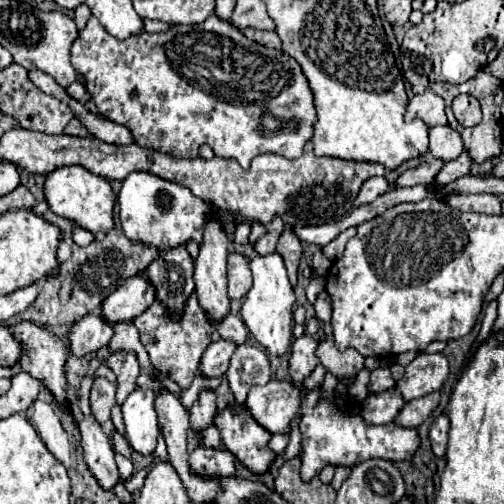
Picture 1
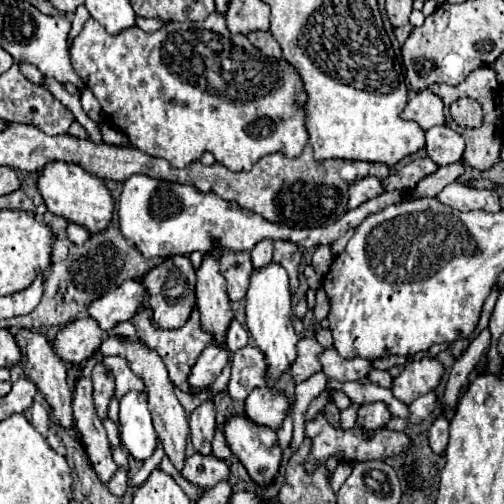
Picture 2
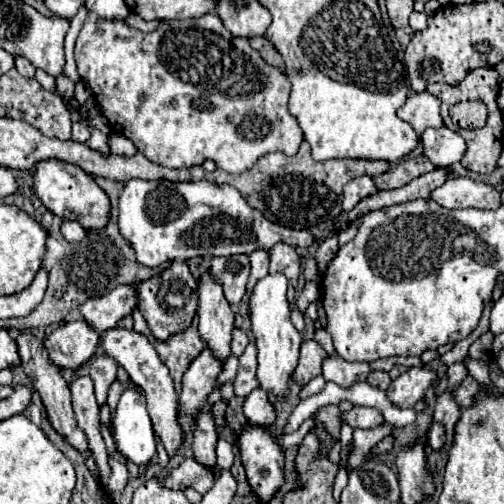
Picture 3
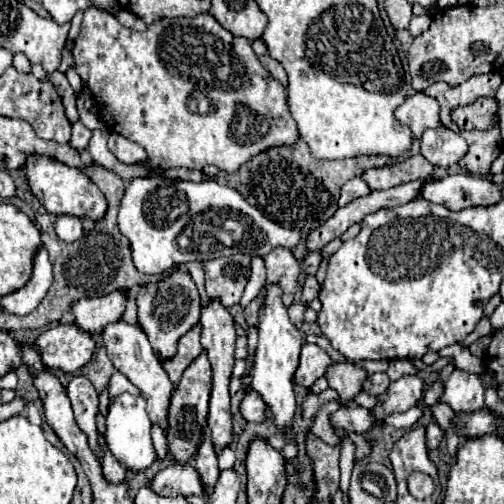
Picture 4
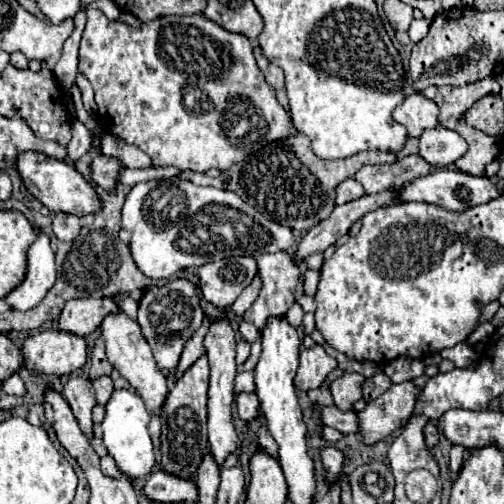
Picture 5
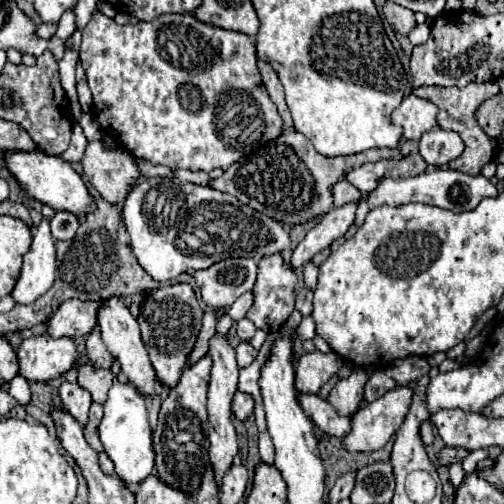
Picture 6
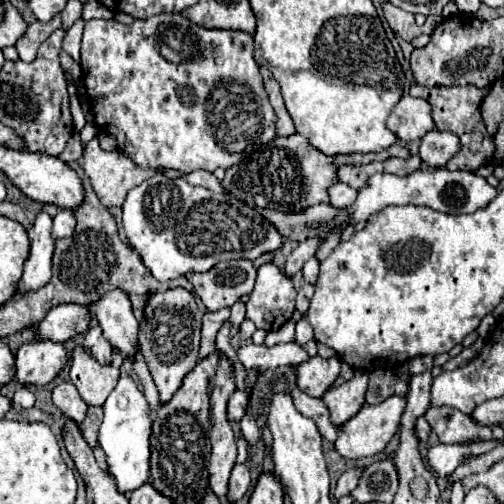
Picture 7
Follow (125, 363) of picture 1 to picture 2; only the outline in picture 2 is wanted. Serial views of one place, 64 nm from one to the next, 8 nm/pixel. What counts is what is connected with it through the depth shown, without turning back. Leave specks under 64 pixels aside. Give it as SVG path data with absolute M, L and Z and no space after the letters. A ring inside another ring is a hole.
M106 356L104 364L114 372L114 378L116 378L116 396L118 398L122 398L122 394L126 394L130 390L138 390L138 392L144 390L142 380L132 374L132 370L128 368L128 364L122 358Z

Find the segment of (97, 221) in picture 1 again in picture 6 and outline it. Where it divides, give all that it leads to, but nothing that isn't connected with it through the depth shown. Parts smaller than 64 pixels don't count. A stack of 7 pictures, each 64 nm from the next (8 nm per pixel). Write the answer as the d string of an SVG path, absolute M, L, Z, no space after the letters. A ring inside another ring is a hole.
M36 150L34 152L8 152L8 156L4 156L4 166L10 170L10 174L18 180L20 188L28 196L40 200L42 204L48 204L54 210L66 210L76 216L94 210L94 202L92 202L92 196L88 194L84 180L68 162L64 162L58 156L48 156Z

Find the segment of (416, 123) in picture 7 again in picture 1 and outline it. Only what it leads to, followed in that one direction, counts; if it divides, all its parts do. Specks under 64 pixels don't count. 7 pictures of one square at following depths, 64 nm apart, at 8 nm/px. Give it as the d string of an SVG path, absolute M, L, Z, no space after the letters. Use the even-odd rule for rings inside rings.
M426 88L422 94L412 96L412 100L408 102L408 110L404 116L408 122L418 118L422 120L428 128L438 126L438 124L446 124L446 114L444 114L444 100L442 96L434 94L430 88Z

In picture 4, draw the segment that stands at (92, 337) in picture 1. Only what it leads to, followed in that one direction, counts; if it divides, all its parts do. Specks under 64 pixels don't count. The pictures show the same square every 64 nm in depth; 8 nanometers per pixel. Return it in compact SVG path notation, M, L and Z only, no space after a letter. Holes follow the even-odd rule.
M58 324L42 332L32 346L42 358L44 368L74 374L90 362L94 354L94 340L90 334L72 324Z

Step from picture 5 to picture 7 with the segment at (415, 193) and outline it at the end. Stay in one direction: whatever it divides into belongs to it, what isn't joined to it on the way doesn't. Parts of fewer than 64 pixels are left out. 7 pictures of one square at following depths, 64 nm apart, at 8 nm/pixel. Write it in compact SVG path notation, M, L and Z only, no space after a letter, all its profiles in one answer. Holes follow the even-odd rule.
M448 168L416 170L408 176L378 172L368 178L368 184L364 188L358 190L358 198L350 206L350 214L356 224L366 222L374 212L380 212L390 204L414 204L414 206L428 206L436 212L446 212L446 214L470 214L480 208L486 208L496 194L498 194L496 188L490 186L486 178L464 170L454 170L454 172Z

